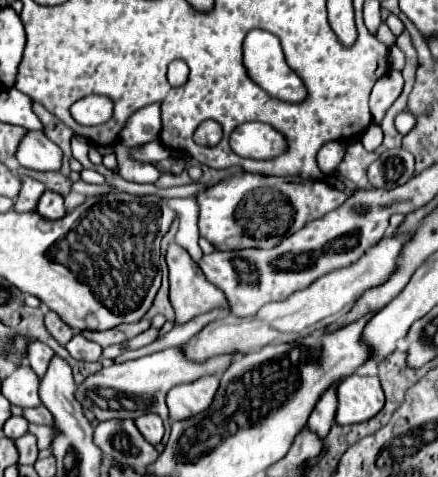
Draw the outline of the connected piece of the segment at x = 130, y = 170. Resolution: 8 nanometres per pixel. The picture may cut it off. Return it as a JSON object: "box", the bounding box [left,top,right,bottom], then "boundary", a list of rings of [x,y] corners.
{"box":[114,143,158,182],"boundary":[[[118,143],[114,150],[117,161],[120,162],[120,176],[124,180],[130,180],[130,182],[156,182],[158,180],[158,170],[150,164],[144,164],[138,162],[133,158],[130,158],[128,148]]]}

